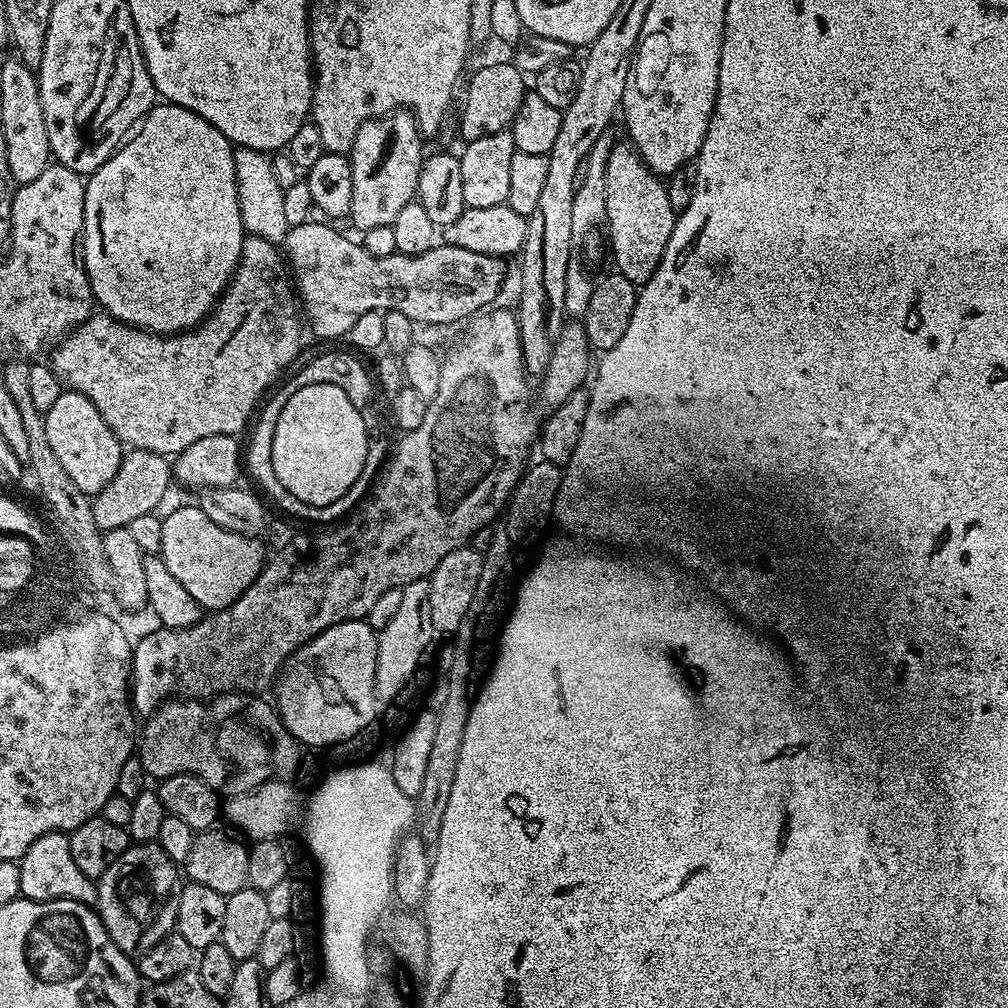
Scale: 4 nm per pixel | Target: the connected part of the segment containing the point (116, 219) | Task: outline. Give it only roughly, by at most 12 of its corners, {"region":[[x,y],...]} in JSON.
{"region":[[152,105],[84,185],[107,315],[195,328],[246,235],[232,141]]}

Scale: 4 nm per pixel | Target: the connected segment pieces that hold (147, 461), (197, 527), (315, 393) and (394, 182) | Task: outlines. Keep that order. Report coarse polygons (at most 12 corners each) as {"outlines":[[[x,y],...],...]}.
{"outlines":[[[128,448],[91,497],[101,530],[156,512],[170,464]],[[199,506],[160,521],[158,555],[205,610],[265,566],[259,539]],[[342,386],[279,405],[273,462],[294,497],[342,498],[370,432]],[[407,110],[358,130],[350,221],[392,225],[413,203],[420,126]]]}

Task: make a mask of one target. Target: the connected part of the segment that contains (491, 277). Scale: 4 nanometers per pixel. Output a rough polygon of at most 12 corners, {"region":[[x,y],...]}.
{"region":[[293,223],[284,250],[307,323],[347,335],[370,311],[416,324],[494,302],[507,263],[447,242],[372,255]]}

